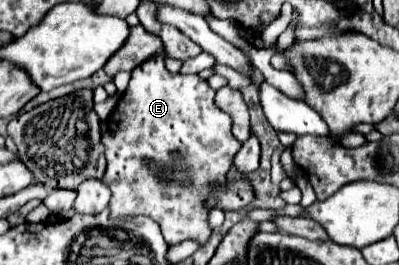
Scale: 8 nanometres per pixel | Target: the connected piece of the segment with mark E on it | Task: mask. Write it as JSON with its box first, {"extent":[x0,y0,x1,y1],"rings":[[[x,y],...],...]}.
{"extent":[102,54,242,246],"rings":[[[164,54],[146,60],[132,70],[130,84],[120,96],[116,108],[110,112],[108,132],[102,136],[108,168],[104,184],[110,188],[110,216],[150,216],[160,224],[166,244],[176,246],[184,240],[194,240],[200,246],[212,236],[208,224],[208,198],[224,188],[232,158],[242,146],[232,134],[232,120],[214,104],[214,90],[200,76],[178,76],[164,68]]]}

